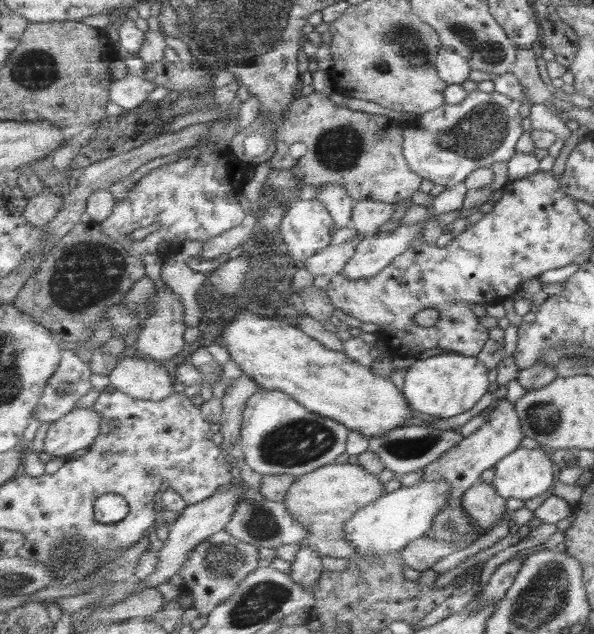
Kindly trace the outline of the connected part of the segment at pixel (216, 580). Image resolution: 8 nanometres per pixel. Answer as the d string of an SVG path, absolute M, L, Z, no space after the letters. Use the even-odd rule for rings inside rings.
M223 529L199 543L189 553L189 559L185 561L185 567L181 567L180 575L183 577L183 586L194 599L194 607L203 617L208 617L215 608L229 600L237 592L241 582L259 568L259 549Z

